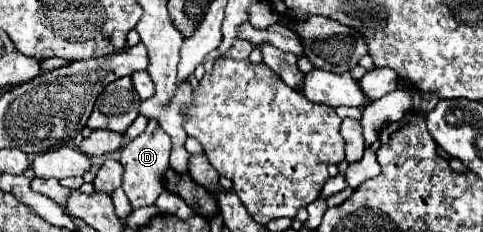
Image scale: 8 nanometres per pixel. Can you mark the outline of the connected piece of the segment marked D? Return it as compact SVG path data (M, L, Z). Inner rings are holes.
M149 120L147 130L123 146L121 150L121 164L125 166L123 190L133 208L153 206L157 196L165 190L163 178L165 178L165 170L169 170L169 150L171 150L169 136L161 130L161 126L155 120Z

